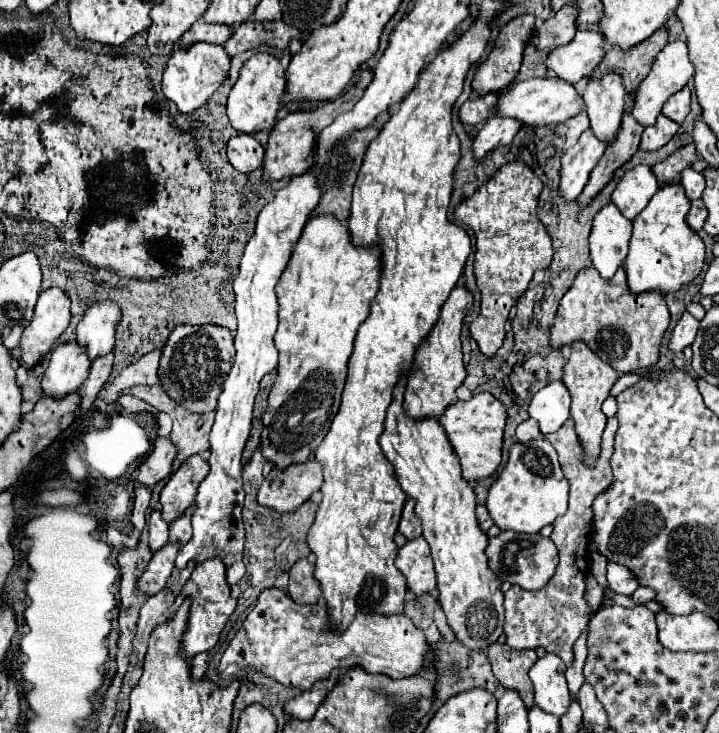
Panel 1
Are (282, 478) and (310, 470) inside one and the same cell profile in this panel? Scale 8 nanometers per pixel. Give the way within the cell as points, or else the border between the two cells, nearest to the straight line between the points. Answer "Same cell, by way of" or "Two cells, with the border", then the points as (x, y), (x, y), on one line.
Same cell, by way of (294, 472)

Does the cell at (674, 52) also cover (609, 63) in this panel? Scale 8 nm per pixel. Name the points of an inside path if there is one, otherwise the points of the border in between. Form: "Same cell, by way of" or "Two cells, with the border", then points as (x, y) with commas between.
Two cells, with the border (631, 105), (634, 103), (637, 87), (651, 72), (657, 55), (663, 47), (670, 43)

